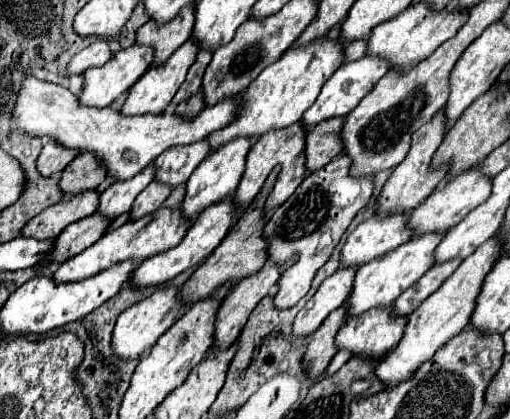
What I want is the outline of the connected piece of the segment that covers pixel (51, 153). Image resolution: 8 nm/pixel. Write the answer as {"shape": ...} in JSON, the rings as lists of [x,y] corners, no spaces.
{"shape":[[[47,141],[37,159],[37,169],[43,177],[49,177],[53,173],[61,173],[75,157],[77,153],[73,153],[71,149],[61,149],[57,141]]]}

